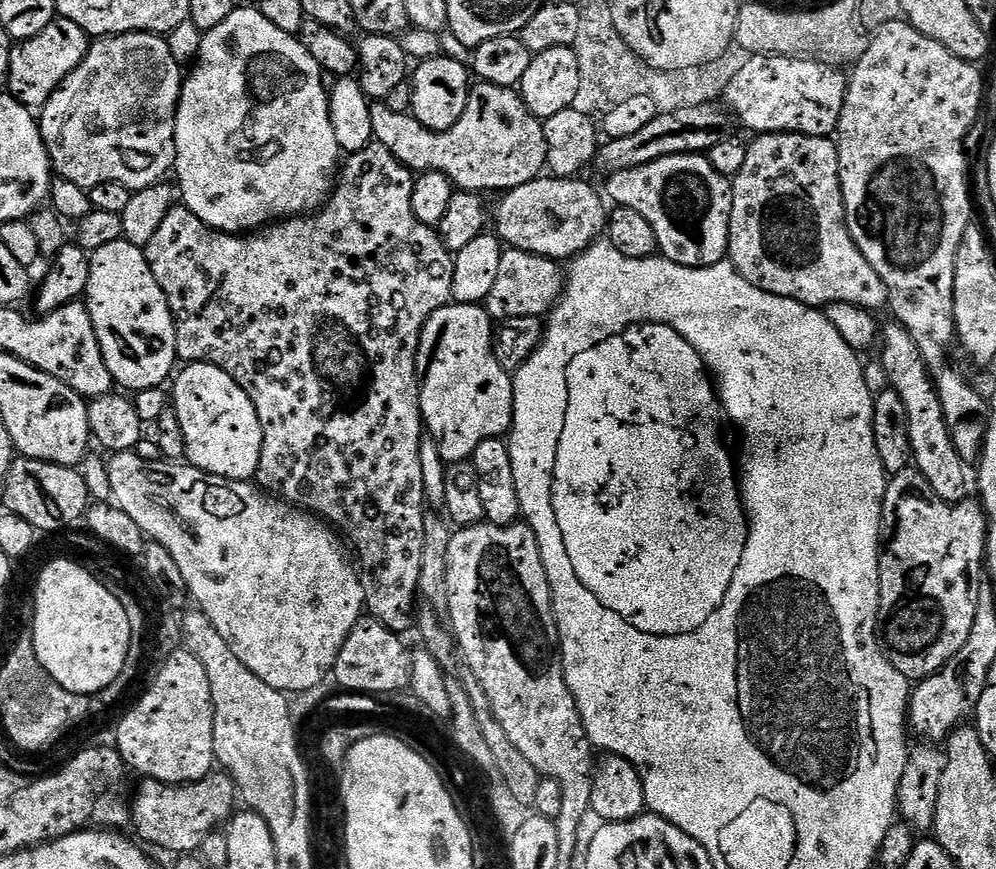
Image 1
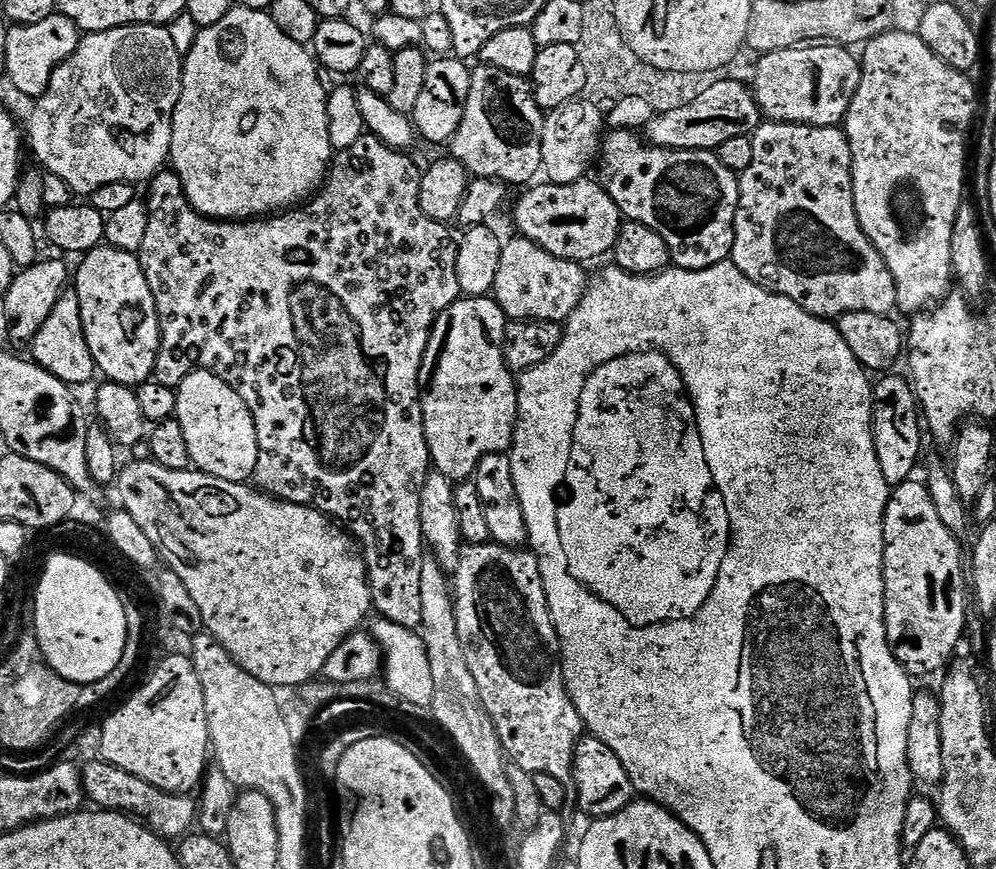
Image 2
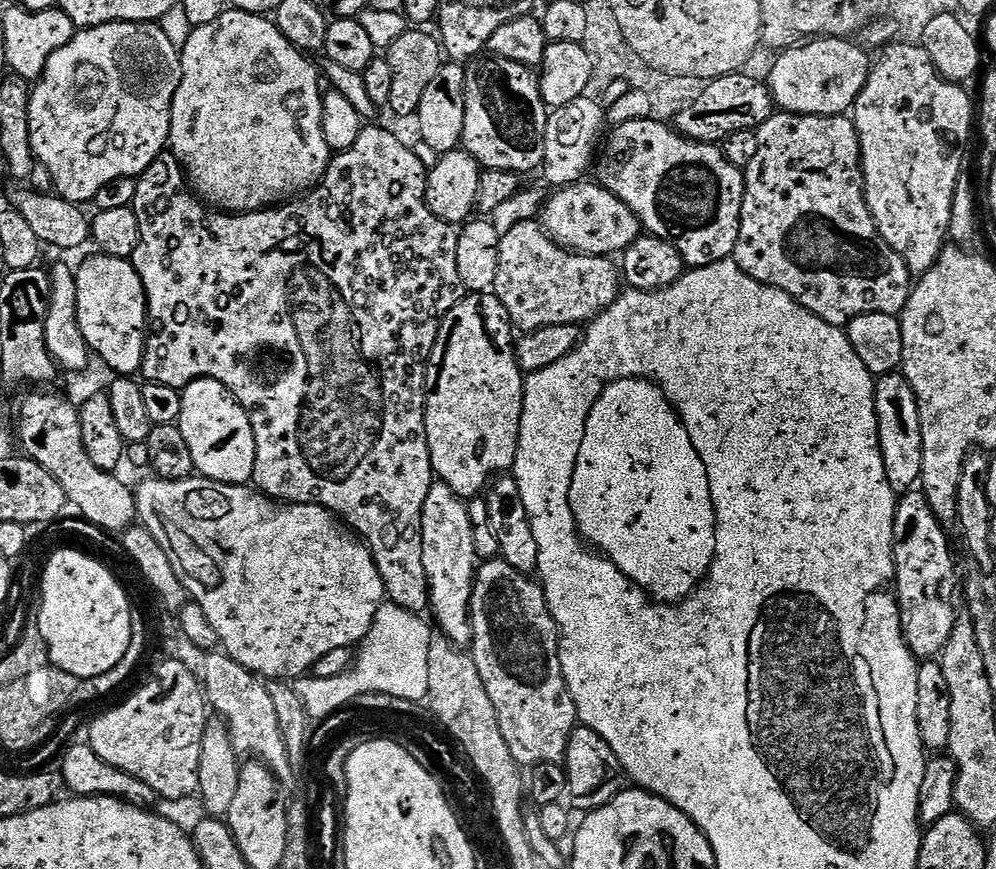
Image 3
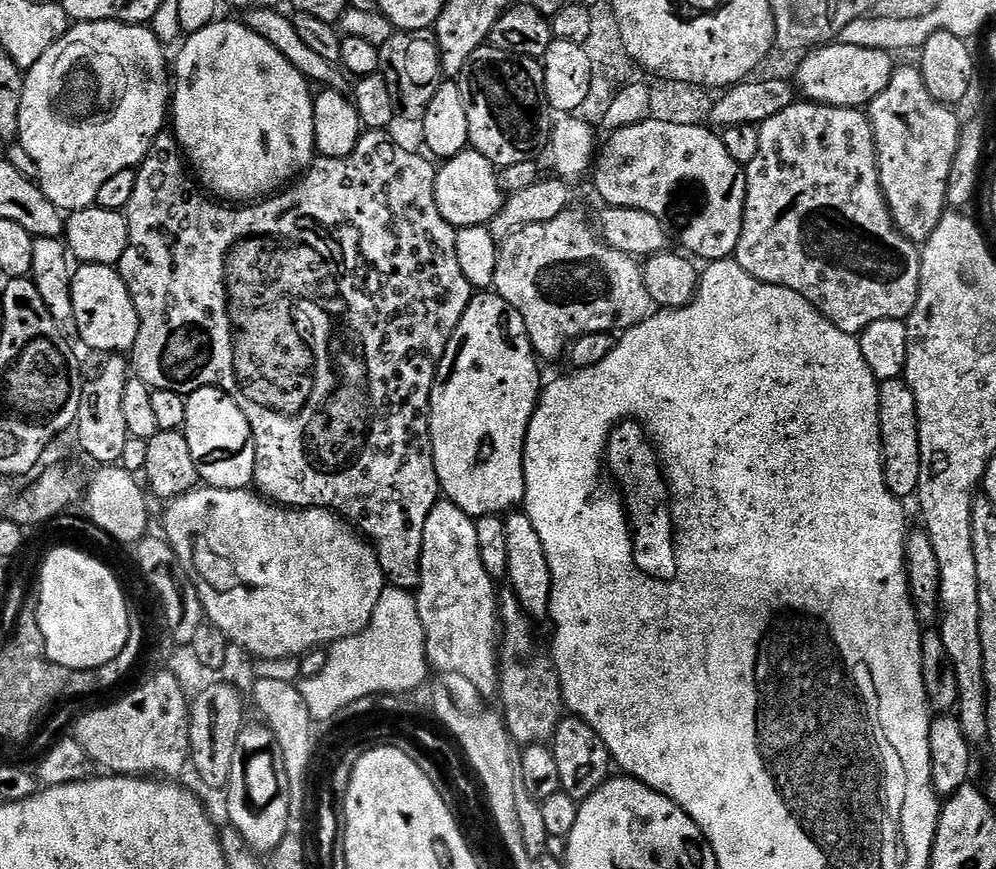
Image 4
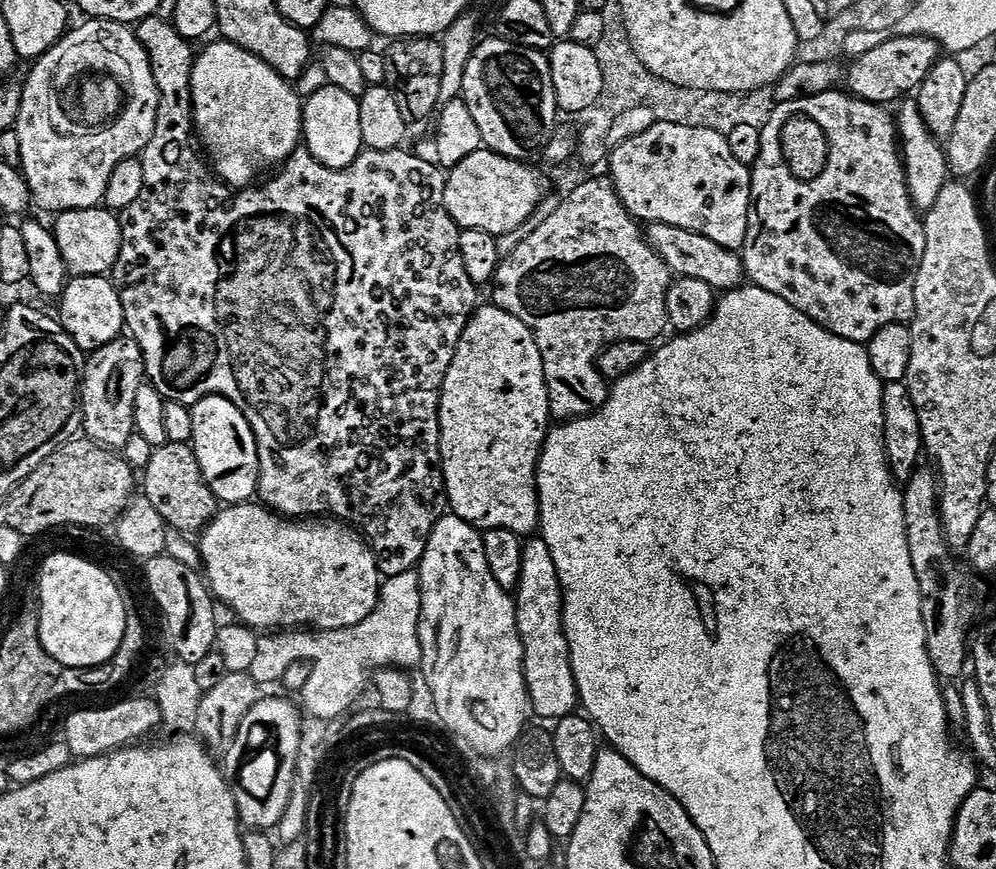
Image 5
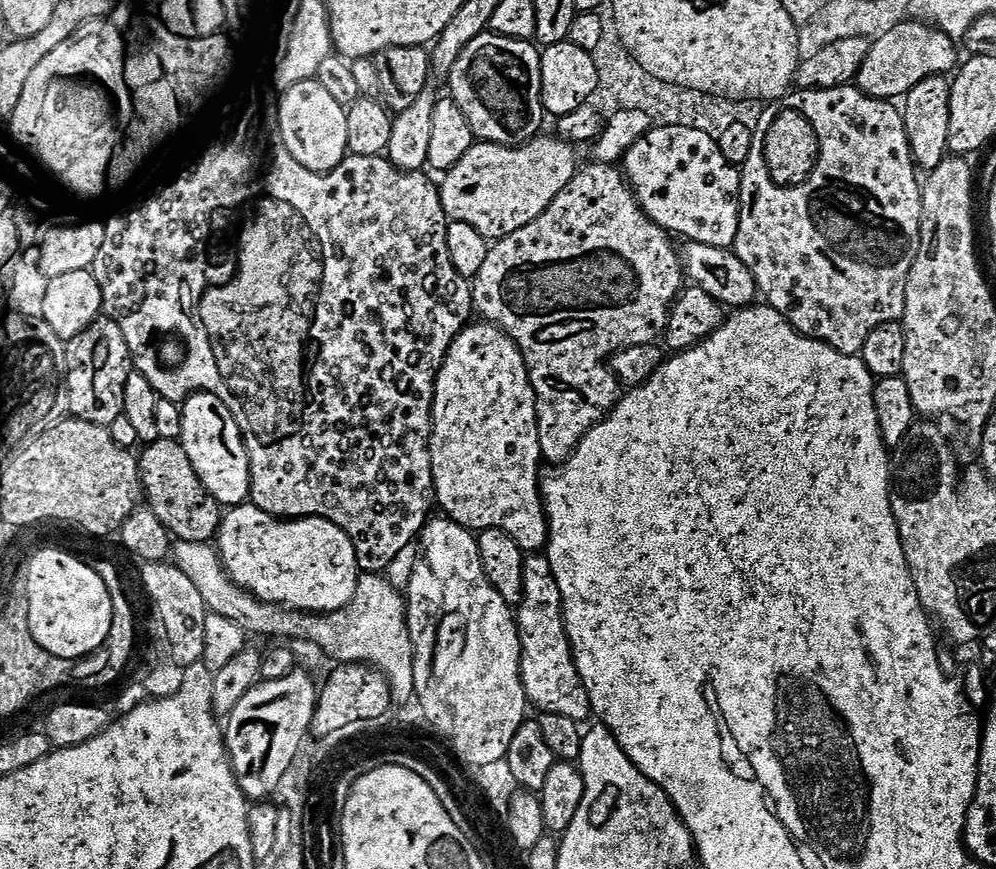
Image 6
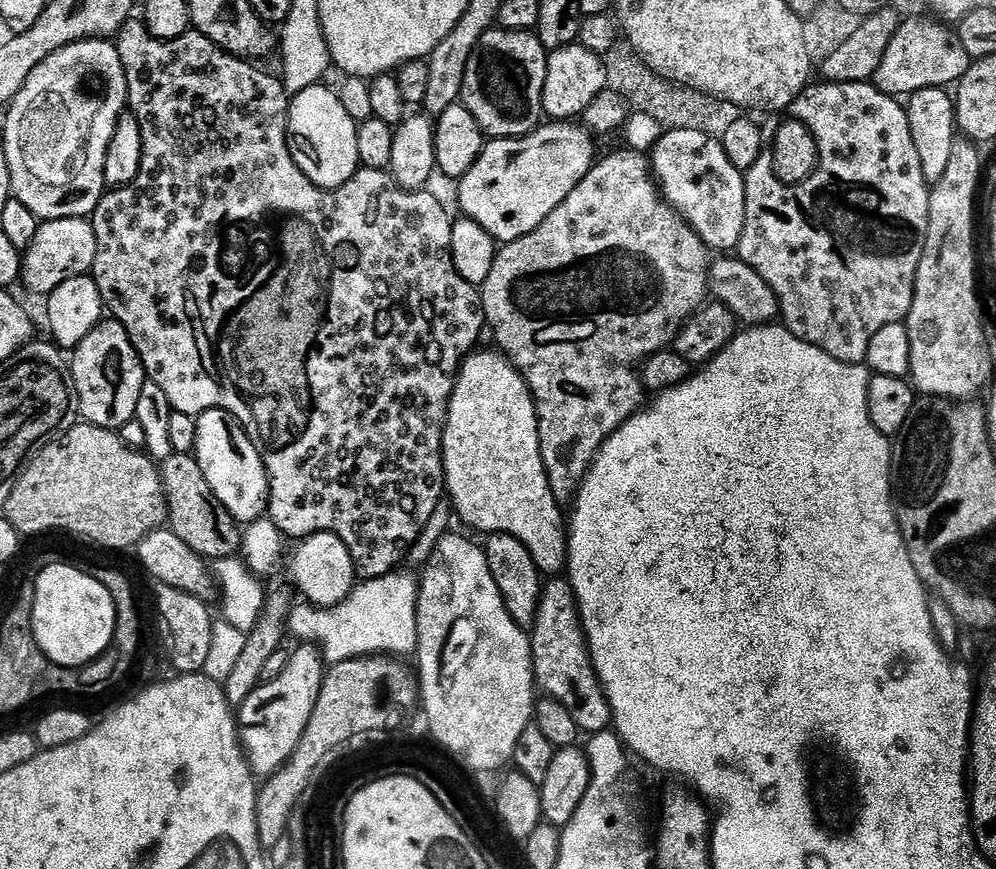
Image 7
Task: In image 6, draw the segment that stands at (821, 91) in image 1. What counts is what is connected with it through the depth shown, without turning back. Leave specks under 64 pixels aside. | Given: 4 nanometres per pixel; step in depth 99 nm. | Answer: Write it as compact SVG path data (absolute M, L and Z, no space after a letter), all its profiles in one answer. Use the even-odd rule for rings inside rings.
M912 18L905 19L904 23L894 26L894 30L871 41L866 62L856 75L855 87L879 100L892 102L903 98L910 90L914 90L914 86L918 86L918 82L926 78L947 77L955 73L962 60L962 55L956 48L959 48L957 41L947 36L941 28Z

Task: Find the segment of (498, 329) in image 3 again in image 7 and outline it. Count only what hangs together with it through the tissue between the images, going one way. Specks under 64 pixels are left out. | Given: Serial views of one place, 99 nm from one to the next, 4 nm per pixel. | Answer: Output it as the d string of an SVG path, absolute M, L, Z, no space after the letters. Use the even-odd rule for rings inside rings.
M473 351L464 357L464 363L461 364L459 373L456 378L456 385L452 391L452 396L448 399L448 417L444 423L444 437L442 438L442 455L444 457L444 482L446 485L447 495L450 497L450 503L454 509L455 515L460 516L472 528L477 528L483 534L510 534L530 550L530 558L538 566L538 570L548 578L556 578L565 571L568 562L568 532L566 531L566 516L560 513L562 508L561 501L556 499L552 492L552 487L548 481L548 475L542 462L540 453L540 435L538 434L538 418L536 417L536 401L532 398L532 391L528 389L528 384L523 376L512 365L512 361L499 351L492 352Z

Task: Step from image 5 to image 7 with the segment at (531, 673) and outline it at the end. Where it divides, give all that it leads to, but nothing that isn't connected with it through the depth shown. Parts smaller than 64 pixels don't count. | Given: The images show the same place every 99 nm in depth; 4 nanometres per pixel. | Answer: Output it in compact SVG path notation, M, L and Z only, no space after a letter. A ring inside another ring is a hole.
M552 578L543 585L536 622L530 629L532 641L532 670L536 674L539 691L556 700L574 718L581 733L607 732L612 724L612 711L600 685L592 656L588 653L588 640L584 637L584 624L576 607L572 585L564 578Z

